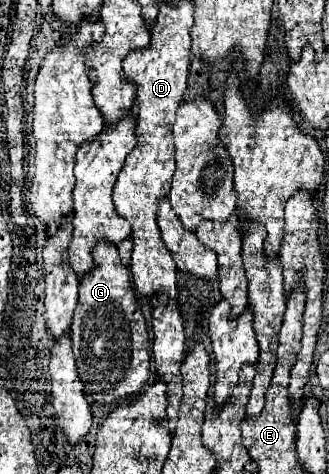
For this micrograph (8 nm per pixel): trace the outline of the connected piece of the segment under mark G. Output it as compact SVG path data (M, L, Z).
M97 242L93 260L93 270L79 282L79 302L71 324L71 336L87 400L93 404L111 404L141 392L145 386L149 378L149 334L131 286L129 270L121 264L117 246Z

